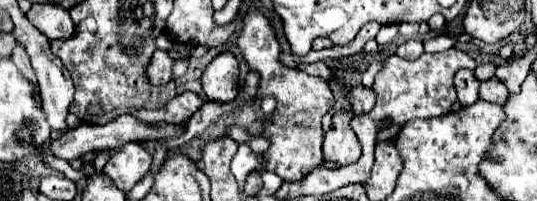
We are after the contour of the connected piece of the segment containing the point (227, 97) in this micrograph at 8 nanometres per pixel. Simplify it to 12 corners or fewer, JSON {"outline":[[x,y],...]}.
{"outline":[[219,53],[201,77],[211,101],[229,103],[239,93],[239,63]]}

